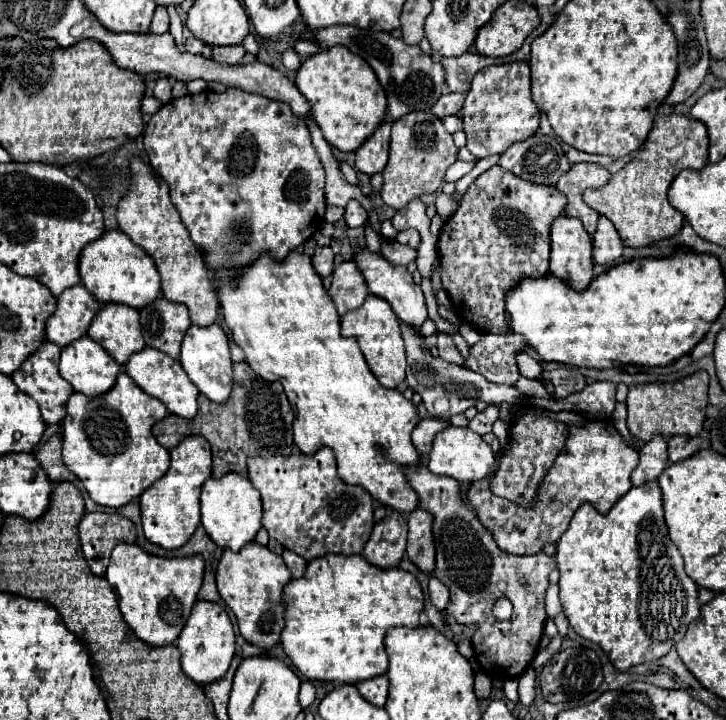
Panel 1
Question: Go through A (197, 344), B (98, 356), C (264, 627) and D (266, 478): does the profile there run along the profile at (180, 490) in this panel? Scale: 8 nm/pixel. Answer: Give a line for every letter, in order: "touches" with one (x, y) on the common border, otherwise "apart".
A: apart
B: apart
C: apart
D: apart

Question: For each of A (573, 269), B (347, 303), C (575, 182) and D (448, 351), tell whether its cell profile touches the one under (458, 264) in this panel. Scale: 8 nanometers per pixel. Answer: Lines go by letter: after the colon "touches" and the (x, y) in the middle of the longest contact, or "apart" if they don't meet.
A: touches (549, 242)
B: apart
C: touches (565, 197)
D: apart

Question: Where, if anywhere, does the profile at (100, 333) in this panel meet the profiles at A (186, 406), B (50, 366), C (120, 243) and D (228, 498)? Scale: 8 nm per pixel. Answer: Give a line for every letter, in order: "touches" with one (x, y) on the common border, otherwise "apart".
A: touches (133, 353)
B: apart
C: touches (120, 303)
D: apart

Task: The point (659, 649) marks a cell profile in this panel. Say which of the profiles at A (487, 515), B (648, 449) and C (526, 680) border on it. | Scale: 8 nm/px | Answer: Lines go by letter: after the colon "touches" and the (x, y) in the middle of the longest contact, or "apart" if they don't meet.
A: touches (594, 508)
B: touches (645, 482)
C: apart

